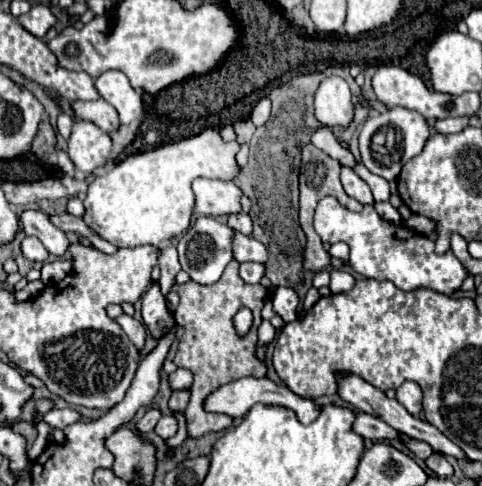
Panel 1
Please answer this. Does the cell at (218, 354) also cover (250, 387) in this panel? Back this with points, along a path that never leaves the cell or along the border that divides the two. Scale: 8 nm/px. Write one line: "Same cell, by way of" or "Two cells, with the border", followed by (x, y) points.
Two cells, with the border (206, 399), (210, 392), (214, 392), (216, 388), (228, 384), (232, 380), (246, 376), (265, 377)

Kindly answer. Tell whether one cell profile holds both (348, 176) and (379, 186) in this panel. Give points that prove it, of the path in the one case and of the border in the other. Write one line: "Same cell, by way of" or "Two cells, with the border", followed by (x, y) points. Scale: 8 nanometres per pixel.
Two cells, with the border (353, 167), (356, 174), (370, 186), (375, 203)

